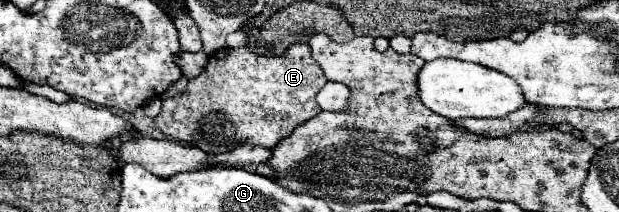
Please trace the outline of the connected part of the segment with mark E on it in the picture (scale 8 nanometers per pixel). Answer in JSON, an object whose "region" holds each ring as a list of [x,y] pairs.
{"region":[[[295,43],[279,57],[257,55],[249,51],[249,47],[225,47],[209,57],[205,71],[189,81],[183,95],[175,99],[163,99],[163,107],[155,117],[155,123],[167,137],[201,147],[207,153],[225,153],[241,143],[255,143],[265,149],[273,149],[281,139],[291,135],[297,125],[321,113],[315,95],[325,83],[327,79],[321,67],[317,67],[317,61],[311,57],[307,43]]]}

